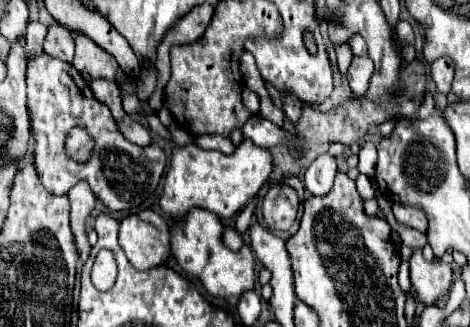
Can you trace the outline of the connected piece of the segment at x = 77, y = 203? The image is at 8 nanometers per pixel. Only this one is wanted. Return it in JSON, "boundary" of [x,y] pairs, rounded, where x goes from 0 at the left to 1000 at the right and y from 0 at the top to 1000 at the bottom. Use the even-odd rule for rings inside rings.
{"boundary":[[[166,557],[162,569],[153,569],[153,581],[145,587],[149,624],[153,624],[153,709],[162,722],[162,752],[166,752],[166,777],[170,795],[183,801],[183,789],[191,780],[196,752],[187,728],[183,728],[183,703],[179,703],[179,679],[191,661],[191,648],[200,642],[204,624],[204,599],[196,587],[196,575],[187,569],[187,557]]]}

